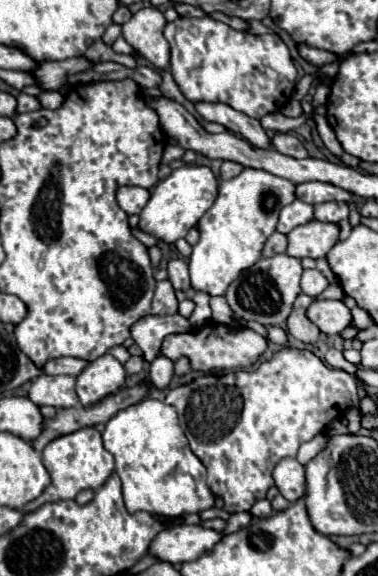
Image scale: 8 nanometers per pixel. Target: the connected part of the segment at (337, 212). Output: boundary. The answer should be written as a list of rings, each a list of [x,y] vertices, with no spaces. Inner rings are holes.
[[[325,202],[325,204],[317,204],[315,206],[315,218],[319,222],[331,222],[337,224],[341,228],[341,238],[347,238],[351,232],[351,224],[349,224],[349,206],[341,204],[341,202]]]

